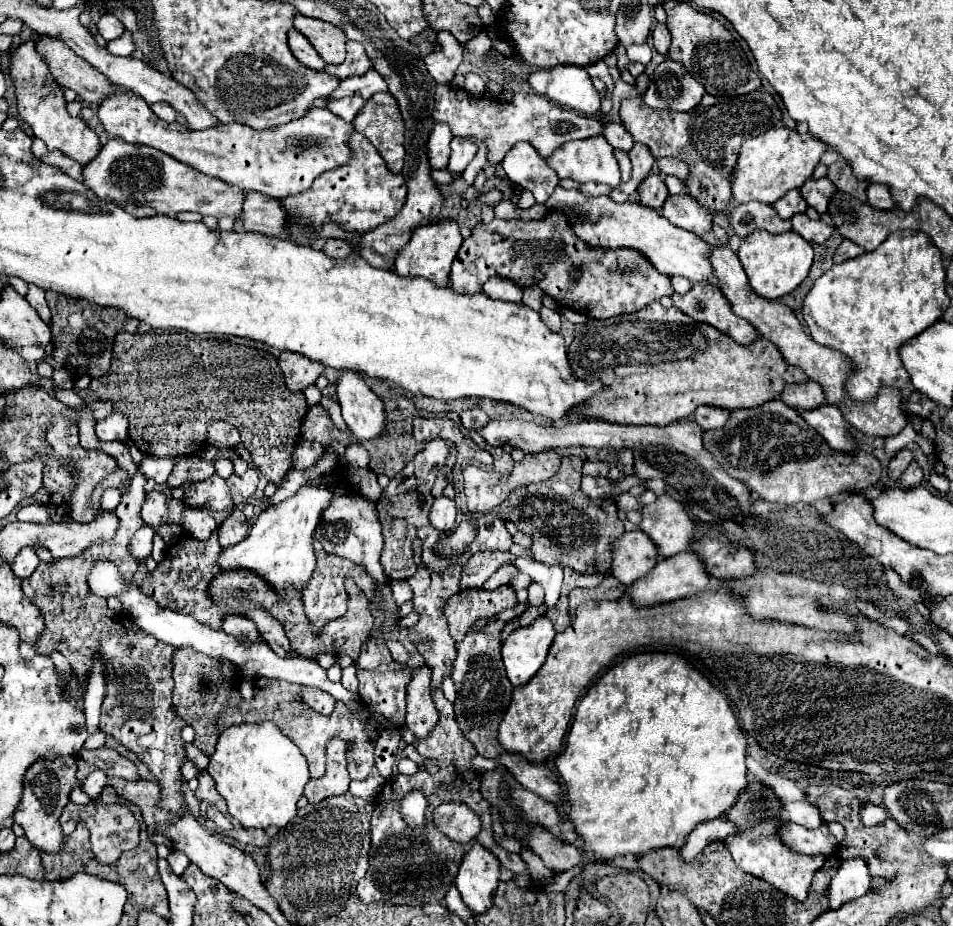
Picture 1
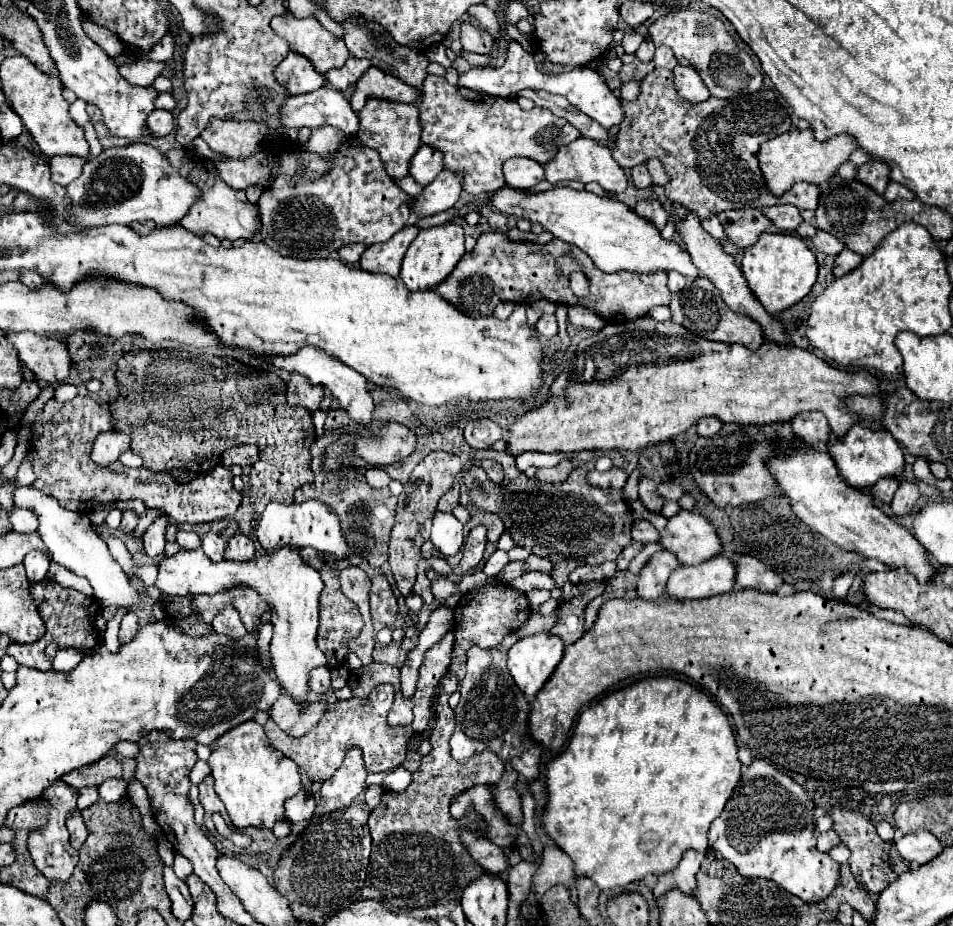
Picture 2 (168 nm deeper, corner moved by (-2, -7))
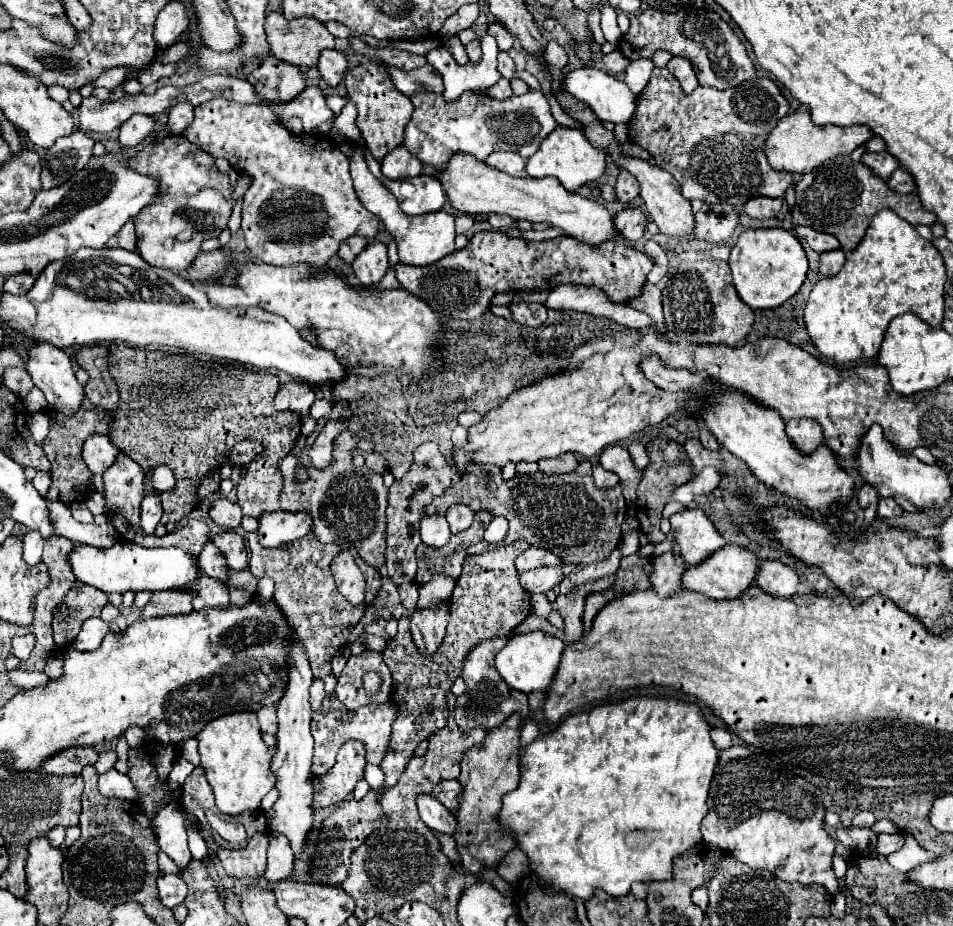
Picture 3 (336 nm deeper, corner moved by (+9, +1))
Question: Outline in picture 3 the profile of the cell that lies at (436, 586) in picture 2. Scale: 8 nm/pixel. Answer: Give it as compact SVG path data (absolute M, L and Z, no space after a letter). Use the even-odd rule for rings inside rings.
M445 574L433 576L431 582L419 586L419 606L425 608L425 606L435 606L441 600L449 600L453 586L455 582L449 576Z

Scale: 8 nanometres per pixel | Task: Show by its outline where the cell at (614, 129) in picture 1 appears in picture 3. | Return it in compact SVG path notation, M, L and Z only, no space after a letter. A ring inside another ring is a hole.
M499 52L499 68L497 68L497 70L501 72L501 76L503 76L503 78L507 78L507 80L511 80L511 78L513 78L515 66L513 66L513 60L509 58L509 54L507 54L507 52Z

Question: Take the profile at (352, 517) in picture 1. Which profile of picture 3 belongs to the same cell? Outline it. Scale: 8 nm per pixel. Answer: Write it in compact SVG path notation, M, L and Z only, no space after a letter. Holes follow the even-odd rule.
M265 512L259 518L259 542L265 548L277 548L279 544L293 542L311 532L311 516L303 512Z

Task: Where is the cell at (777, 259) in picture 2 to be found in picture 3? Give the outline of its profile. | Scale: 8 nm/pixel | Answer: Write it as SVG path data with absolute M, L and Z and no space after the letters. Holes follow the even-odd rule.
M783 228L745 230L737 244L731 248L729 266L739 298L753 310L781 306L785 300L799 292L809 268L803 246L791 232Z

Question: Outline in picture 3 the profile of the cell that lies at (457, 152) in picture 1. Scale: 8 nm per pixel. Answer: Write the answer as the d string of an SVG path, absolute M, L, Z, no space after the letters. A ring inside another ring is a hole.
M417 176L417 178L397 180L397 182L387 178L381 180L395 194L401 210L407 216L437 212L443 208L443 202L447 200L443 196L443 188L439 188L439 184L431 180L431 176Z

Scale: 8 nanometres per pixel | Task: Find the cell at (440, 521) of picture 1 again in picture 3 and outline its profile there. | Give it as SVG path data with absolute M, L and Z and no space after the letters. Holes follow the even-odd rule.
M423 516L421 520L421 540L431 548L441 548L449 542L451 530L445 516Z

